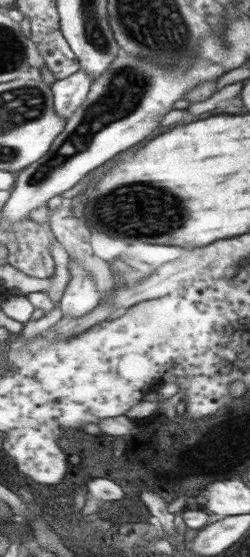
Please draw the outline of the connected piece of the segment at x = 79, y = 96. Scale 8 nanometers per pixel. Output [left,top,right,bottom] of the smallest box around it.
[52,69,93,119]

